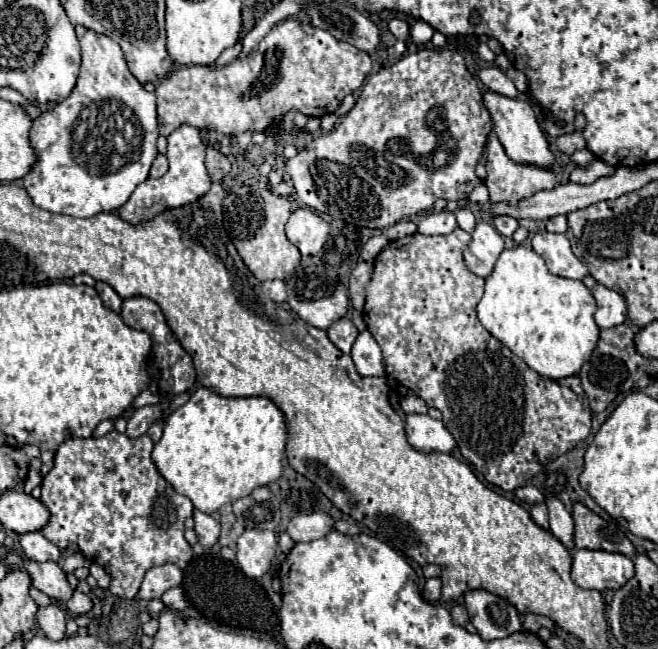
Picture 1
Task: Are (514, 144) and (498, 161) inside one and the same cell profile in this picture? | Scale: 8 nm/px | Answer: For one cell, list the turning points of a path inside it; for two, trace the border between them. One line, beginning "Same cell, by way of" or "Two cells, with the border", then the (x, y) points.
Two cells, with the border (492, 132), (497, 134), (501, 145), (505, 148), (505, 153), (518, 164), (539, 165), (542, 168), (552, 167)

